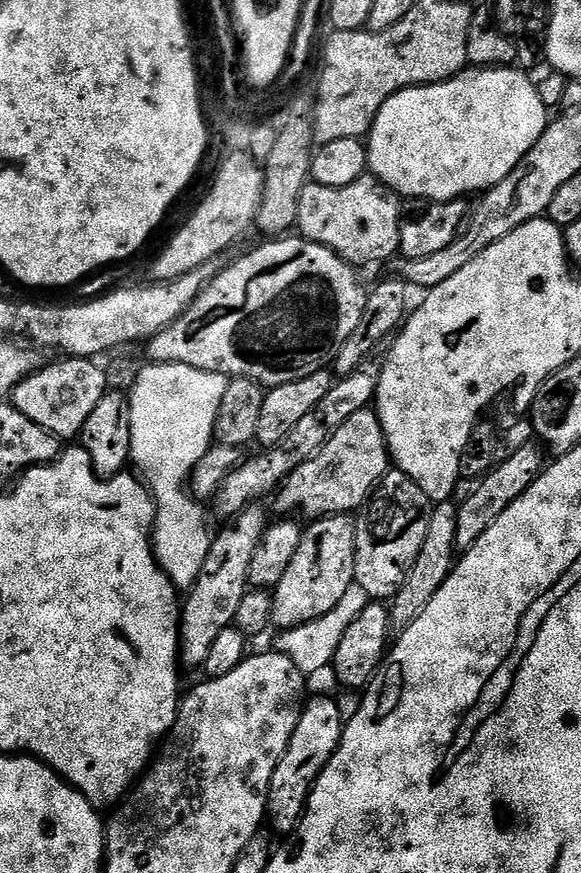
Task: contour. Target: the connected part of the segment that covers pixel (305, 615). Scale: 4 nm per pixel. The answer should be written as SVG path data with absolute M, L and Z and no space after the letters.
M341 514L326 516L309 523L312 524L310 526L307 525L302 542L298 546L298 554L294 554L294 562L290 562L290 570L286 570L286 574L282 574L282 582L278 582L272 592L274 598L272 622L277 629L297 628L306 622L314 622L318 618L330 614L330 610L334 610L334 606L338 606L342 602L342 598L346 598L346 590L350 590L350 586L356 579L358 524L352 519L351 515Z

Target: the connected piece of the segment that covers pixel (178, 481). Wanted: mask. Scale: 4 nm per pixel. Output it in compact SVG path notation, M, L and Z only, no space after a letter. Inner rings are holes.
M152 362L142 368L137 384L130 391L132 460L140 467L139 475L146 481L152 496L156 499L157 520L153 529L153 547L156 549L161 568L180 590L191 590L196 587L196 581L204 575L204 567L208 564L208 555L212 549L214 531L212 532L211 526L208 525L208 512L204 509L207 507L193 495L188 483L196 463L213 447L216 419L224 395L228 393L229 383L229 377L198 370L194 366Z

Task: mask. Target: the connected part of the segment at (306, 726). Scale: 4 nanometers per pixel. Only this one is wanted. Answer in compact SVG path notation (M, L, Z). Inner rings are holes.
M331 695L316 696L313 700L311 697L305 703L298 726L290 738L290 746L278 770L274 770L274 778L270 782L267 819L278 831L292 834L299 828L300 819L308 808L308 799L313 786L316 785L316 779L324 773L324 767L334 758L338 750L345 723Z

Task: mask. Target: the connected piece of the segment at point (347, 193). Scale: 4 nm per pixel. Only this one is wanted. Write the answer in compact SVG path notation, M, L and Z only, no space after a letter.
M371 174L341 188L309 182L304 185L300 199L298 228L303 239L334 250L353 266L376 264L379 260L388 262L400 251L400 231L406 219L400 203L401 197Z

